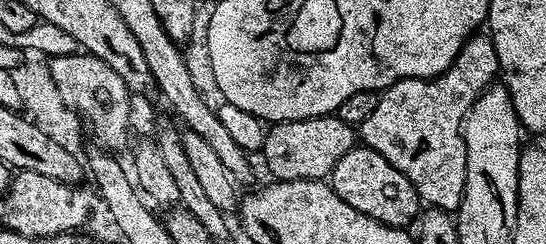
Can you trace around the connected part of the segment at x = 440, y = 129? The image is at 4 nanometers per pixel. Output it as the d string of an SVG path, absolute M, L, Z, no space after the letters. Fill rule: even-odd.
M475 33L443 75L434 79L401 79L381 92L376 109L358 126L359 140L404 173L423 204L439 211L457 212L466 184L462 125L472 104L498 74L494 42L489 34Z

